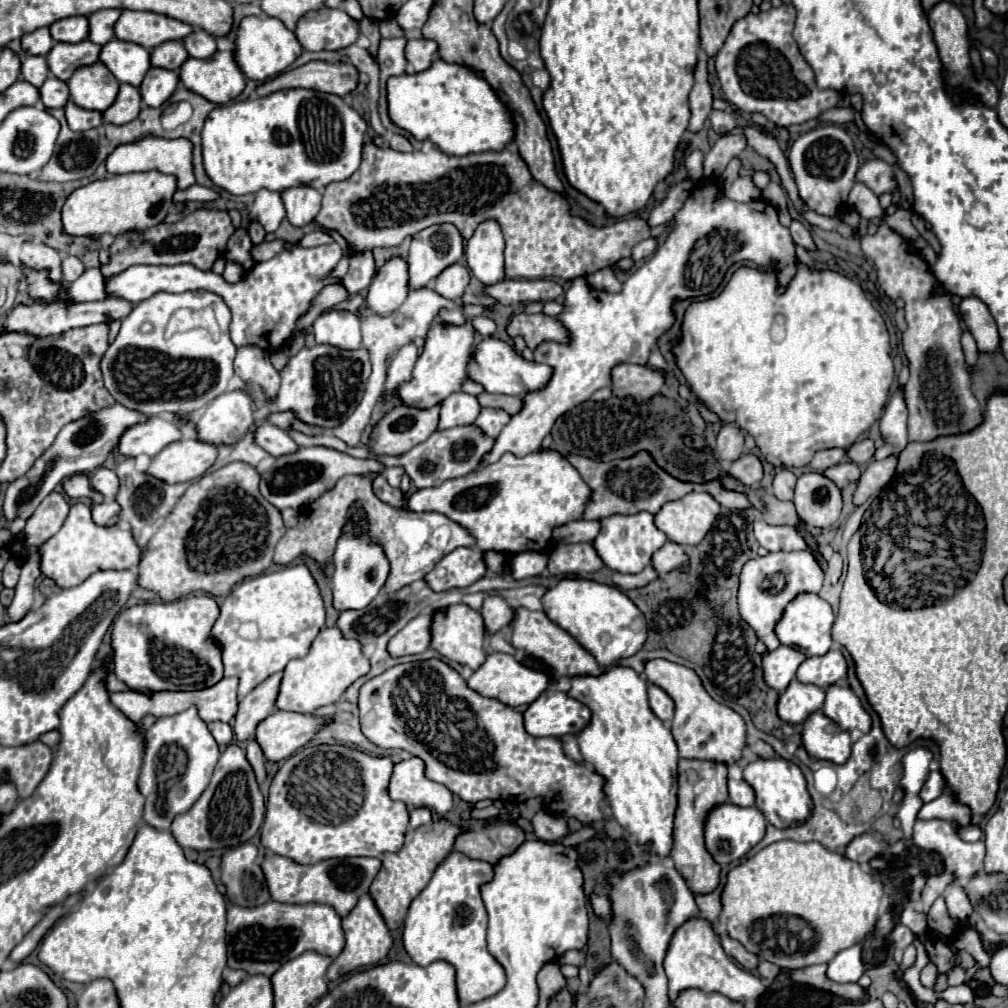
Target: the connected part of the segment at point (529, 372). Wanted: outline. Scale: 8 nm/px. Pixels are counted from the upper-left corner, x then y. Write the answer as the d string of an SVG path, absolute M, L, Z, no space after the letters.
M487 337L483 339L473 353L473 363L477 363L479 369L469 369L469 379L475 383L481 383L487 393L505 393L505 395L523 395L531 389L541 389L549 377L551 377L551 367L549 365L539 365L539 363L529 363L521 355L513 351L511 345L507 345L501 339Z

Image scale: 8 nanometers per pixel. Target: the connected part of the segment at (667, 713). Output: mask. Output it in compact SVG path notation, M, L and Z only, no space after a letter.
M649 685L647 693L649 693L649 707L651 707L651 711L663 723L669 723L673 719L673 699L657 685Z

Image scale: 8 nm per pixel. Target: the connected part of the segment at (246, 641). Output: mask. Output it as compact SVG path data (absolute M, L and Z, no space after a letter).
M291 565L279 571L271 571L259 577L245 579L239 583L221 603L221 613L211 629L211 639L221 645L221 659L225 667L225 677L239 679L237 699L241 701L255 685L265 681L271 673L283 671L291 659L305 657L319 629L325 625L325 609L315 579L305 565Z

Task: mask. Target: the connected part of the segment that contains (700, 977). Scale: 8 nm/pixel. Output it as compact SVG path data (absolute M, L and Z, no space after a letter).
M691 917L675 929L665 953L663 967L669 977L671 999L675 999L677 993L687 987L697 987L703 991L719 991L721 995L741 1003L745 1003L747 999L757 999L765 991L765 985L757 975L749 973L747 969L743 969L741 965L737 965L733 959L727 957L727 953L719 943L719 937L713 931L713 925L703 917Z

